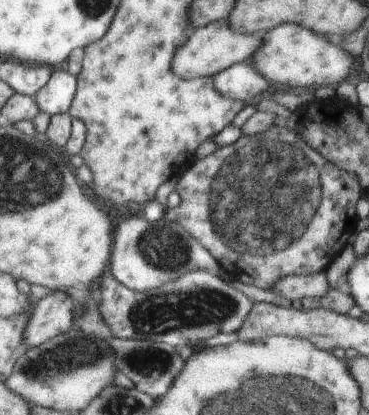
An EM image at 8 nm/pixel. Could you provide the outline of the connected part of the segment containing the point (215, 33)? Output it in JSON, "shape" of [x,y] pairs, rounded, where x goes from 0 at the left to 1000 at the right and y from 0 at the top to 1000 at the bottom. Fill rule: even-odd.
{"shape":[[[610,43],[520,72],[509,99],[480,118],[466,145],[466,161],[474,161],[474,171],[485,176],[480,186],[491,190],[577,188],[631,154],[669,149],[710,106],[715,106],[715,94],[707,84],[637,80]]]}

